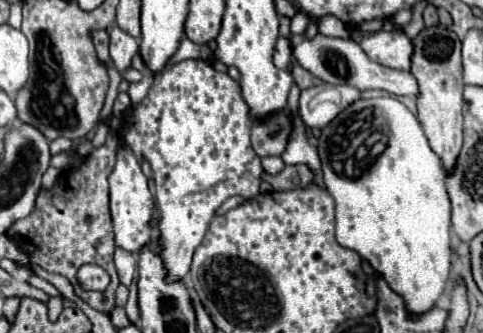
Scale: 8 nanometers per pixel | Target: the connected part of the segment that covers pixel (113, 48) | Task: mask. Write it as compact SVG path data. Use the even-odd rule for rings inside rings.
M114 27L110 31L110 59L114 67L124 73L132 65L132 57L138 53L138 41L128 33Z

